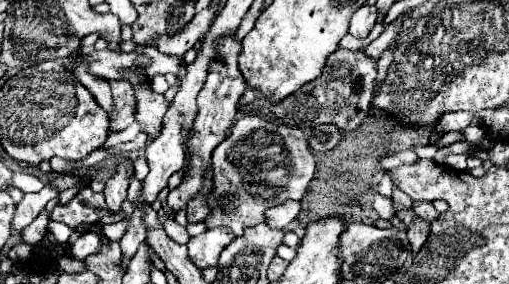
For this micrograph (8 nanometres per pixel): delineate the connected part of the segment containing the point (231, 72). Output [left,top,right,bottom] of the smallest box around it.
[168,37,246,211]

